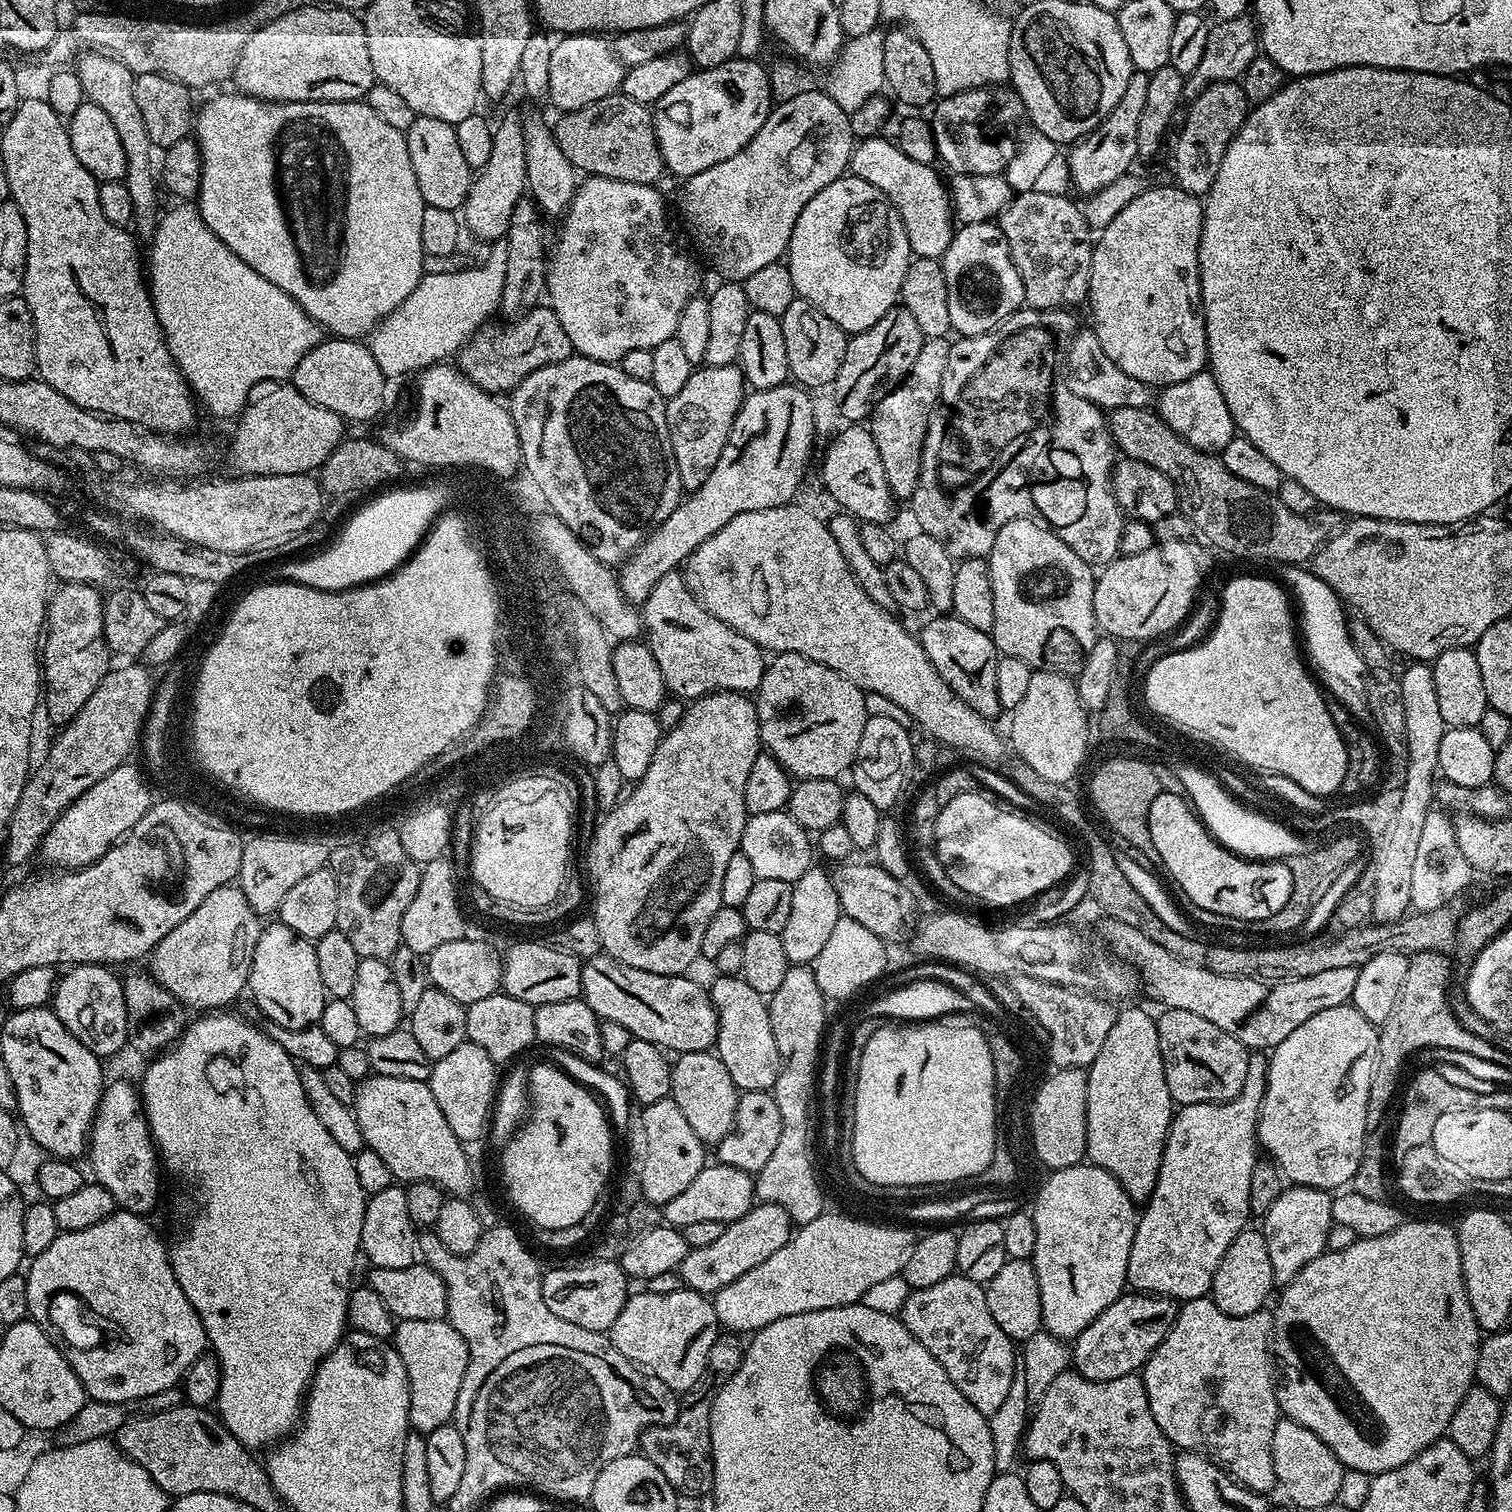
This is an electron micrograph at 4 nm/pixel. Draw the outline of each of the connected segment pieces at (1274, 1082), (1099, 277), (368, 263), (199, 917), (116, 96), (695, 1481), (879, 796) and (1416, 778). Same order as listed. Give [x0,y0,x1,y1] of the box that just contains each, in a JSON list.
[[1256,1003,1380,1190],[1086,186,1208,386],[194,96,425,338],[150,886,261,1009],[74,50,162,238],[639,1331,746,1498],[850,716,913,810],[1370,662,1446,922]]

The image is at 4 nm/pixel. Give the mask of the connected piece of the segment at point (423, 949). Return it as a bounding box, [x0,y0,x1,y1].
[401,858,465,958]

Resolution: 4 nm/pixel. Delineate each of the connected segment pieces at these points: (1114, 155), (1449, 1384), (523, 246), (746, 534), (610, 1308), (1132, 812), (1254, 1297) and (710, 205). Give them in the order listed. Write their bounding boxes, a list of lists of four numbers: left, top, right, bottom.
[[1066,71,1149,194],[1270,1220,1482,1474],[500,197,548,316],[686,502,960,745],[540,1259,630,1333],[1086,754,1162,865],[1210,1227,1276,1316],[680,91,854,282]]

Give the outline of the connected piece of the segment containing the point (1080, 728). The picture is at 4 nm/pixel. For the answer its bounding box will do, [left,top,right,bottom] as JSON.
[1010,670,1090,784]

